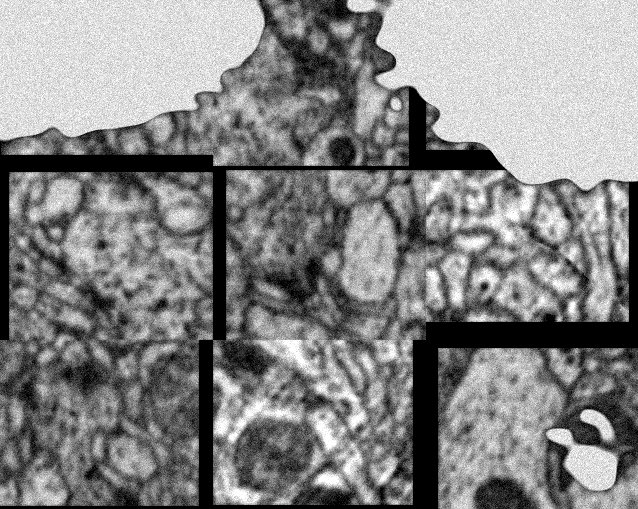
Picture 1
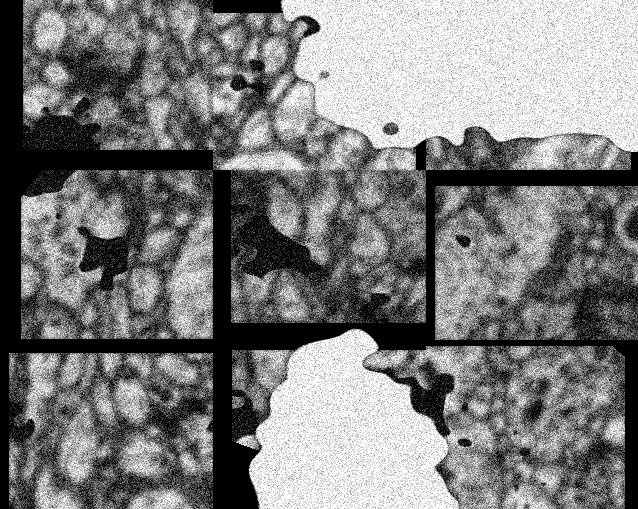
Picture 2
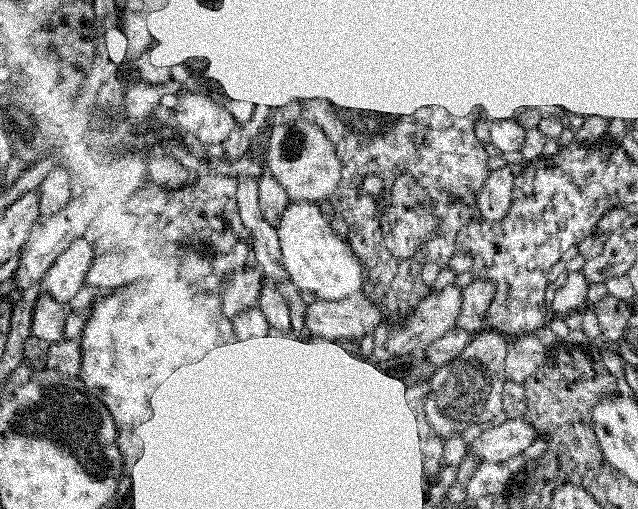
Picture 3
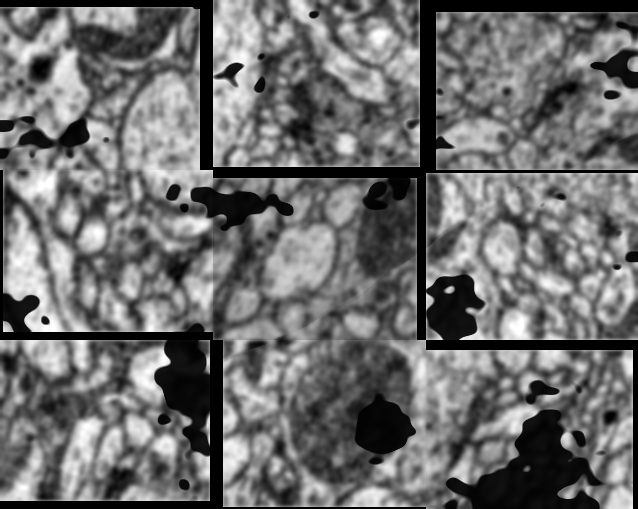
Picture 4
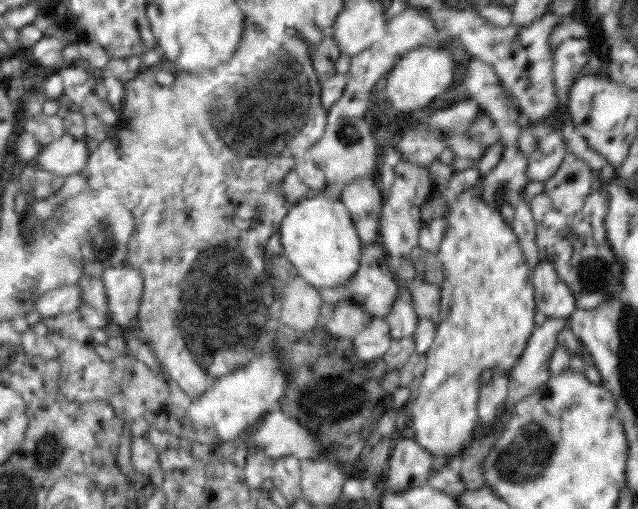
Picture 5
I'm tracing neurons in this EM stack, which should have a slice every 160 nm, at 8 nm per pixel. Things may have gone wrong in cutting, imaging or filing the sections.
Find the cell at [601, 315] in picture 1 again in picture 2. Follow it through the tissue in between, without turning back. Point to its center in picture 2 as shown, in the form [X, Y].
[156, 244]

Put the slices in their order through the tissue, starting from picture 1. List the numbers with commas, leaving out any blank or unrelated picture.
1, 3, 2, 4, 5

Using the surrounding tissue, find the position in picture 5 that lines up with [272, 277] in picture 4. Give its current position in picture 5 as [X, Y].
[350, 221]

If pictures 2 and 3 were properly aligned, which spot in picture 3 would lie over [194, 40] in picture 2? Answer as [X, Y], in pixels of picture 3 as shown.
[608, 251]

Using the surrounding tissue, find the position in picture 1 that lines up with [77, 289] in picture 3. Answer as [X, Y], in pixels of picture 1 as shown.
[565, 292]

